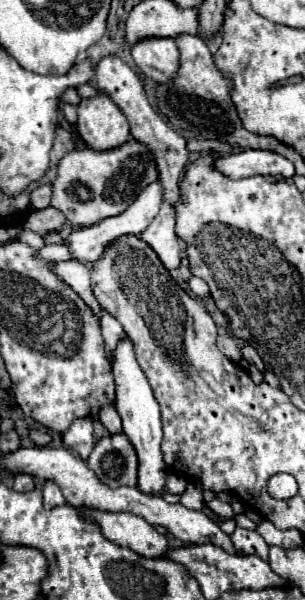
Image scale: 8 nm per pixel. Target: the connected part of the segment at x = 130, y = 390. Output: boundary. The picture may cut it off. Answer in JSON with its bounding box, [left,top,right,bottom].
[114,338,168,494]

